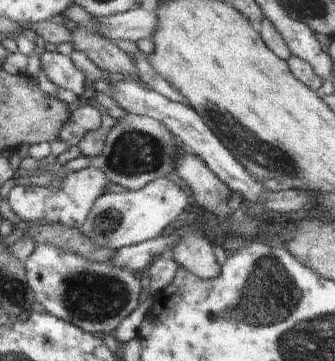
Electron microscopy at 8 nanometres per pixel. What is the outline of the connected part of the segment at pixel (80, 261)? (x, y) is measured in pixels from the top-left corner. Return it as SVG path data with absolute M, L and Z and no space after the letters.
M36 244L35 250L23 260L27 282L34 292L35 301L39 302L44 310L57 318L66 320L78 326L89 334L109 334L117 330L119 322L131 314L131 310L137 306L139 296L139 278L133 276L131 270L125 270L120 266L107 262L91 262L91 259L83 258L79 254L71 254L65 250L59 250L51 244Z

